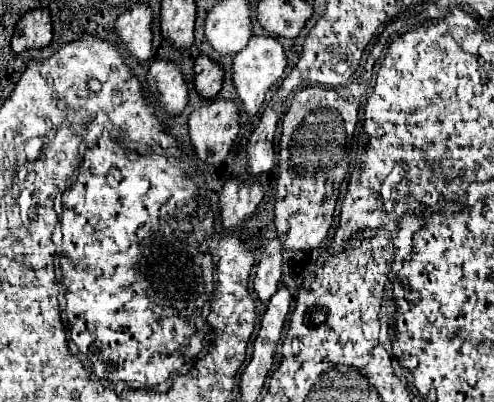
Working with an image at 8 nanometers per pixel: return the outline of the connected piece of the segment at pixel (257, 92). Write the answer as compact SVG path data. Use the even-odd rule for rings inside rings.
M251 36L249 44L233 60L233 82L247 114L255 116L259 112L265 94L277 80L283 78L285 68L287 68L287 54L275 36Z

